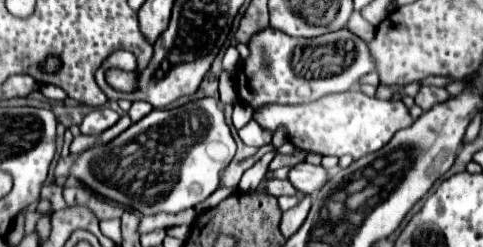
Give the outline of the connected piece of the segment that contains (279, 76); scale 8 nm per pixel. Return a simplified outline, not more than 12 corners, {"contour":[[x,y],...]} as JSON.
{"contour":[[350,29],[248,43],[240,101],[300,105],[376,69]]}

